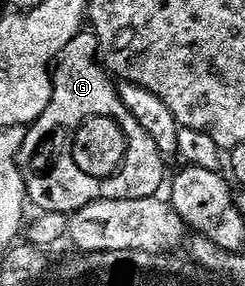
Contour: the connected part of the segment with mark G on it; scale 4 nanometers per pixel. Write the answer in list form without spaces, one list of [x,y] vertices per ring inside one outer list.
[[[80,31],[76,35],[72,35],[72,39],[68,39],[68,43],[64,43],[64,47],[58,52],[52,65],[48,107],[44,107],[44,111],[40,111],[40,115],[30,122],[24,135],[21,150],[26,153],[48,152],[50,154],[56,151],[54,159],[58,159],[58,155],[66,153],[66,137],[68,137],[68,131],[70,131],[70,127],[61,127],[60,124],[72,123],[73,120],[78,120],[78,117],[86,116],[86,113],[113,113],[114,117],[124,123],[123,129],[126,129],[127,136],[131,136],[129,157],[126,158],[125,169],[123,169],[123,173],[119,174],[119,178],[99,183],[90,181],[90,185],[86,185],[86,177],[82,175],[82,171],[76,169],[76,165],[70,165],[70,161],[66,157],[62,159],[62,163],[56,163],[54,171],[48,171],[48,173],[46,171],[36,171],[40,165],[28,164],[28,167],[22,173],[23,185],[26,188],[26,200],[31,206],[32,204],[35,205],[35,210],[43,213],[62,212],[72,214],[80,207],[100,199],[144,199],[145,197],[155,196],[159,192],[157,189],[161,185],[163,188],[164,185],[164,177],[162,181],[164,154],[158,150],[156,143],[152,143],[152,139],[148,139],[148,131],[144,131],[144,127],[140,127],[140,123],[136,123],[136,119],[132,119],[132,115],[128,115],[128,107],[124,107],[124,103],[120,103],[118,85],[115,84],[111,74],[104,68],[96,52],[97,48],[98,40],[94,38],[93,32],[90,31]]]

